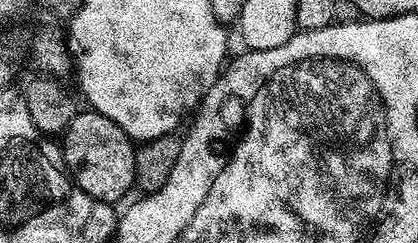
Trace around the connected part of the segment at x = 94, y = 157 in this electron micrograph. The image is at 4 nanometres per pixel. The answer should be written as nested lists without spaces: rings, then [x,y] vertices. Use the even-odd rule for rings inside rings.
[[[80,110],[61,136],[63,166],[72,181],[89,197],[114,204],[135,187],[136,144],[109,117]]]

